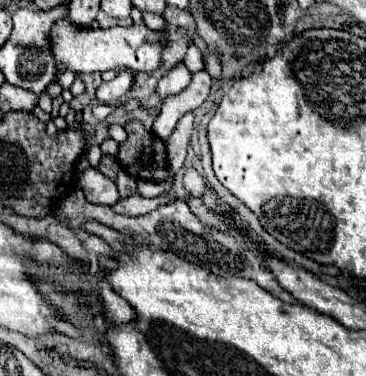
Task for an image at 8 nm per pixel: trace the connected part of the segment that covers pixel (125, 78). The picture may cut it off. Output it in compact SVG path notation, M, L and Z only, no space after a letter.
M120 71L118 77L110 83L102 83L96 89L96 101L100 103L118 103L132 87L132 73L130 71Z

